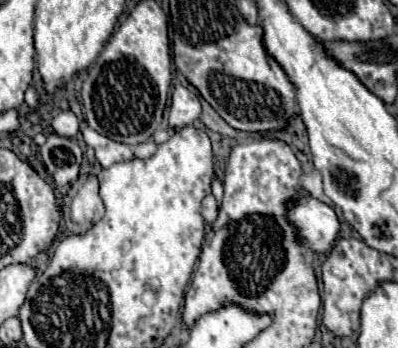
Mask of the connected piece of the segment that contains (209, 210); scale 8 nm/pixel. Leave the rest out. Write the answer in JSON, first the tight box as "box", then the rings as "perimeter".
{"box":[201,195,219,225],"perimeter":[[[207,195],[207,197],[203,199],[203,209],[201,209],[201,213],[203,213],[203,219],[205,219],[209,225],[211,225],[211,223],[217,219],[219,205],[217,205],[215,195]]]}

